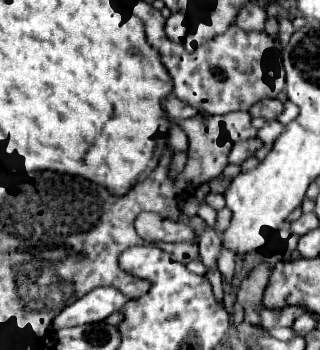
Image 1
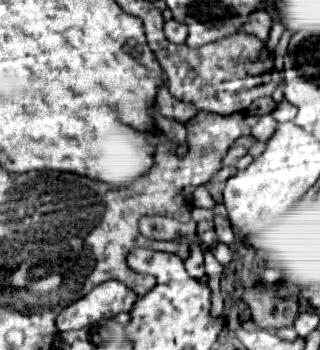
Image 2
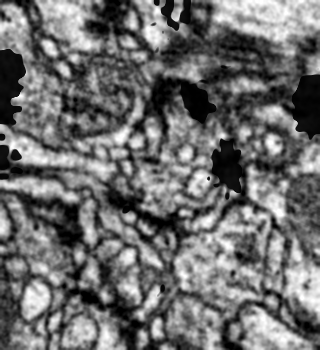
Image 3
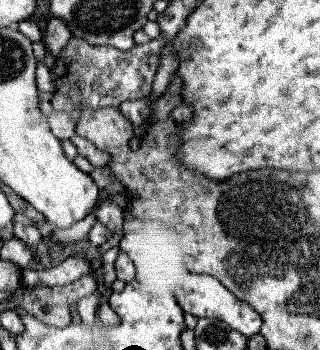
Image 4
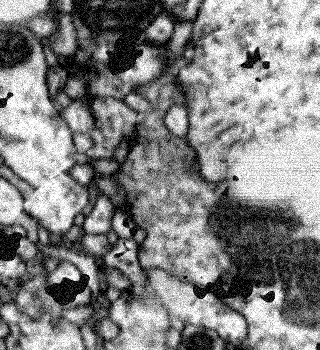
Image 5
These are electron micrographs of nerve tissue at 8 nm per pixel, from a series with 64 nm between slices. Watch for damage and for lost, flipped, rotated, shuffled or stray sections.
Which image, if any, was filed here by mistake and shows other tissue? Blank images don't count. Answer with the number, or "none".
3

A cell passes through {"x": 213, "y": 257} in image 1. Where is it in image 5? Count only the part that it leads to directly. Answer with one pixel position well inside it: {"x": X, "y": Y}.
{"x": 97, "y": 222}

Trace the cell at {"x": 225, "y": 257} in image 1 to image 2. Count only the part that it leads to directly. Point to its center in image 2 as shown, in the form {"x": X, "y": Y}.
{"x": 223, "y": 253}

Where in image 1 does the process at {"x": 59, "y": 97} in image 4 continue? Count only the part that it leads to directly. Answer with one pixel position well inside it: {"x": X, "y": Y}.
{"x": 271, "y": 110}

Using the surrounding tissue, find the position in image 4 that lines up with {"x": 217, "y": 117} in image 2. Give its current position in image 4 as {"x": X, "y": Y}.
{"x": 102, "y": 117}

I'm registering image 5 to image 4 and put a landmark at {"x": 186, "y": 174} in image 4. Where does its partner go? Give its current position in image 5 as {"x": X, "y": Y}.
{"x": 177, "y": 182}

